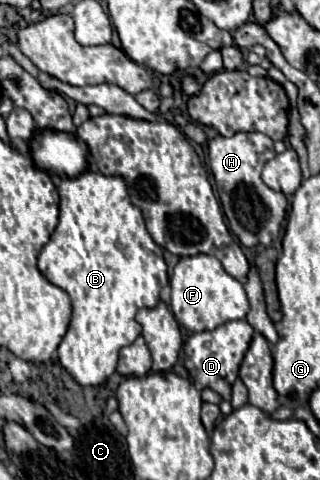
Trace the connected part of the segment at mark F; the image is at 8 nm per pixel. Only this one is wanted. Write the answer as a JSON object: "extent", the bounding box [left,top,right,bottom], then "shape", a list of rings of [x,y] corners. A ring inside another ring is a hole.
{"extent":[170,254,250,332],"shape":[[[198,254],[198,256],[180,258],[170,280],[170,288],[172,288],[170,308],[178,324],[190,332],[214,330],[230,320],[244,320],[246,314],[250,312],[250,304],[242,284],[236,278],[232,278],[224,270],[220,260],[214,256]]]}

